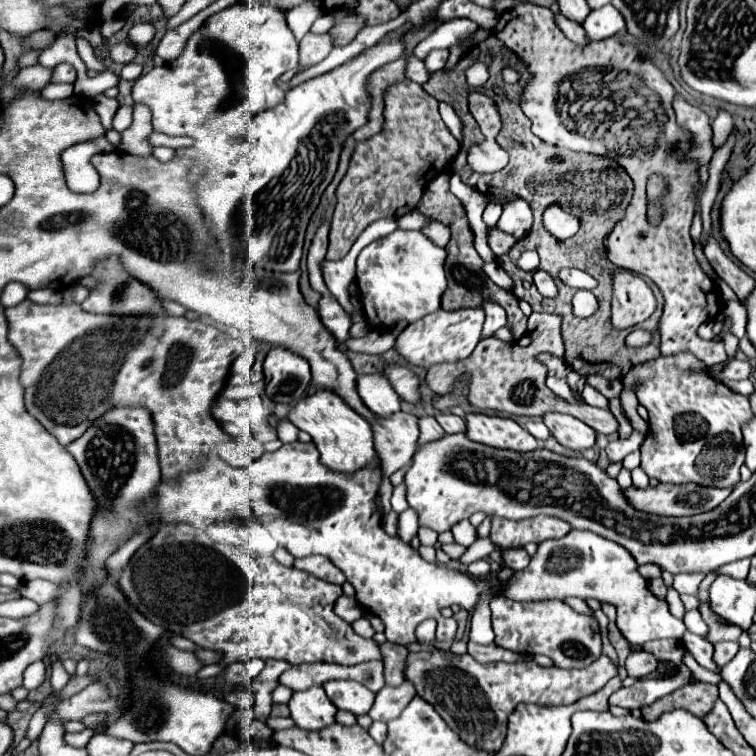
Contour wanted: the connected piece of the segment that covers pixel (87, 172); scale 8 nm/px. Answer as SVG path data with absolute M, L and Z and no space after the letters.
M99 137L89 143L79 143L61 153L61 161L65 167L65 179L68 187L77 193L91 193L99 187L99 173L95 171L91 157L97 153L111 153L115 147Z

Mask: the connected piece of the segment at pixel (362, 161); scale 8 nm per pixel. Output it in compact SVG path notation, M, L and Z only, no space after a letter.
M415 81L387 87L383 131L355 145L349 169L337 187L337 205L331 219L327 259L343 259L361 231L379 217L401 217L415 209L427 183L445 169L445 161L459 151L459 141L443 123L437 101Z

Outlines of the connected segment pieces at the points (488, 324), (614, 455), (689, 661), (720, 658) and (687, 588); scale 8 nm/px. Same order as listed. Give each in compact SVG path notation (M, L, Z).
M483 299L481 309L485 311L485 325L483 325L483 337L491 337L499 327L507 323L503 307L499 307L497 301L493 299Z
M634 430L628 439L619 439L619 437L613 437L607 445L607 457L609 461L623 461L625 455L629 455L631 451L639 450L646 433Z
M686 651L682 663L685 664L690 671L692 672L693 676L702 682L711 683L717 685L721 680L721 676L719 674L713 673L703 667L701 667L693 658L693 656Z
M733 641L717 643L717 645L715 645L715 663L717 663L719 667L723 667L725 663L729 663L729 661L735 657L737 651L739 651L739 645L733 643Z
M691 573L691 575L675 575L673 577L673 589L677 589L679 593L685 593L685 595L695 595L697 593L697 587L699 583L705 579L705 575L699 575L699 573Z

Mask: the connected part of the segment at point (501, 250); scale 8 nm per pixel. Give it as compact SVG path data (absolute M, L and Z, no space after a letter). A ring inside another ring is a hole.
M489 227L489 231L487 231L487 241L489 241L489 247L493 249L495 257L509 253L511 247L517 243L517 239L515 239L513 235L507 235L505 231L499 231L497 227Z

